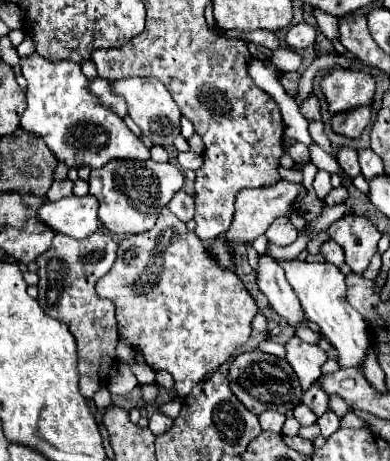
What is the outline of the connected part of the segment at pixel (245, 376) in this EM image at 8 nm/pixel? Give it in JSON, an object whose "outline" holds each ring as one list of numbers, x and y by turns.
{"outline":[[259,350,253,352,243,352,239,354,229,368,229,380,231,380,231,390,243,404,255,412,261,414,265,410,277,410,277,412,289,412,295,408,295,404,301,400,301,384,299,378,295,376,295,370,285,358,277,358]]}

